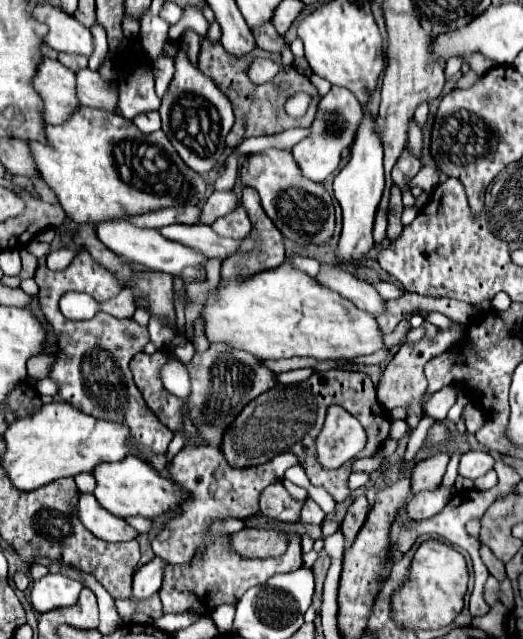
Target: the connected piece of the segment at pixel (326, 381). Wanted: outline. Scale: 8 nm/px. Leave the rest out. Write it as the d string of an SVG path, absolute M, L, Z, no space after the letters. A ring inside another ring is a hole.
M331 369L325 373L313 373L307 381L299 385L277 385L249 403L241 415L235 419L233 427L225 431L225 441L221 443L223 455L235 467L253 467L273 459L279 453L293 453L299 457L299 465L305 469L311 485L323 487L333 495L337 503L349 497L347 479L351 471L325 471L315 459L315 435L321 431L325 421L325 411L329 405L341 405L347 409L367 431L367 445L359 457L371 457L387 439L389 419L387 411L377 403L373 381L359 371ZM237 425L237 435L235 435Z

